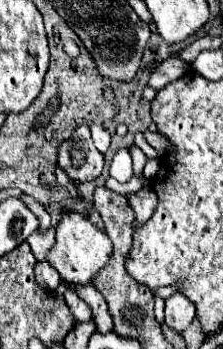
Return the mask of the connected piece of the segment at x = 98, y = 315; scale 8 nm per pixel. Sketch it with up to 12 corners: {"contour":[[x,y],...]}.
{"contour":[[67,283],[93,313],[97,333],[113,329],[105,299],[93,285]]}

